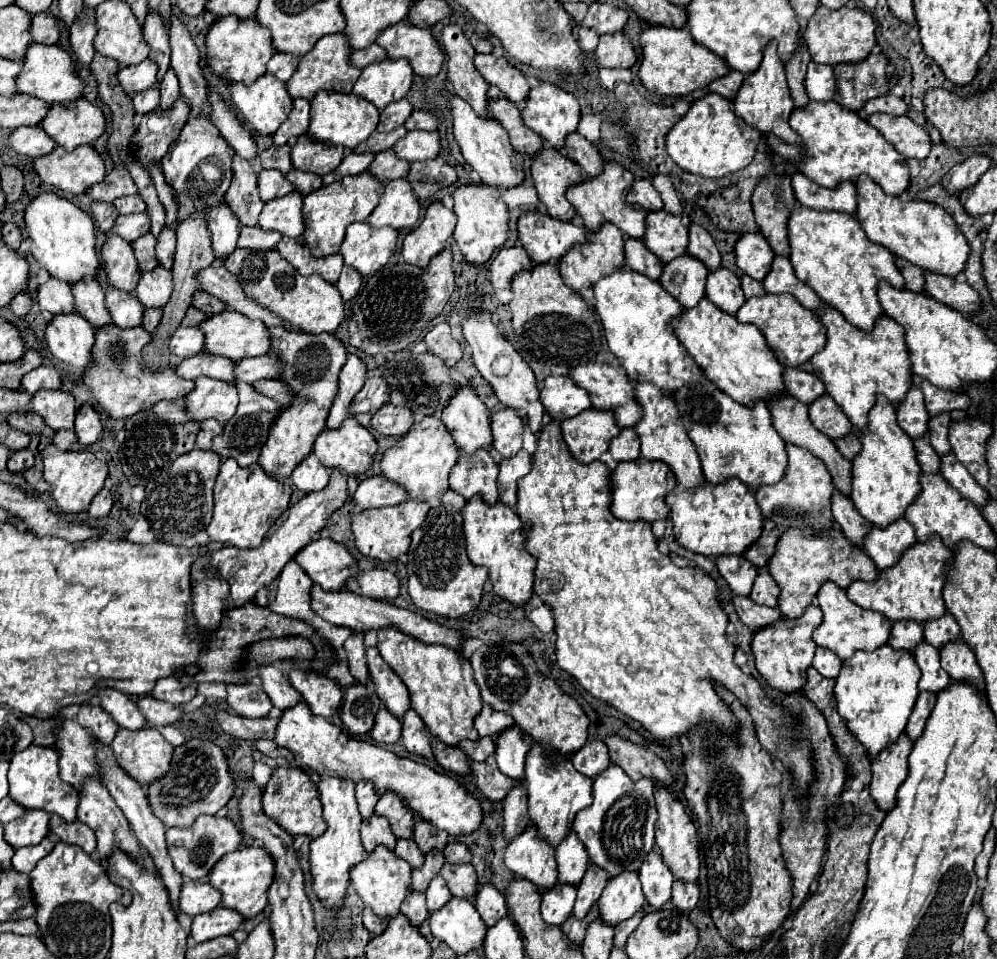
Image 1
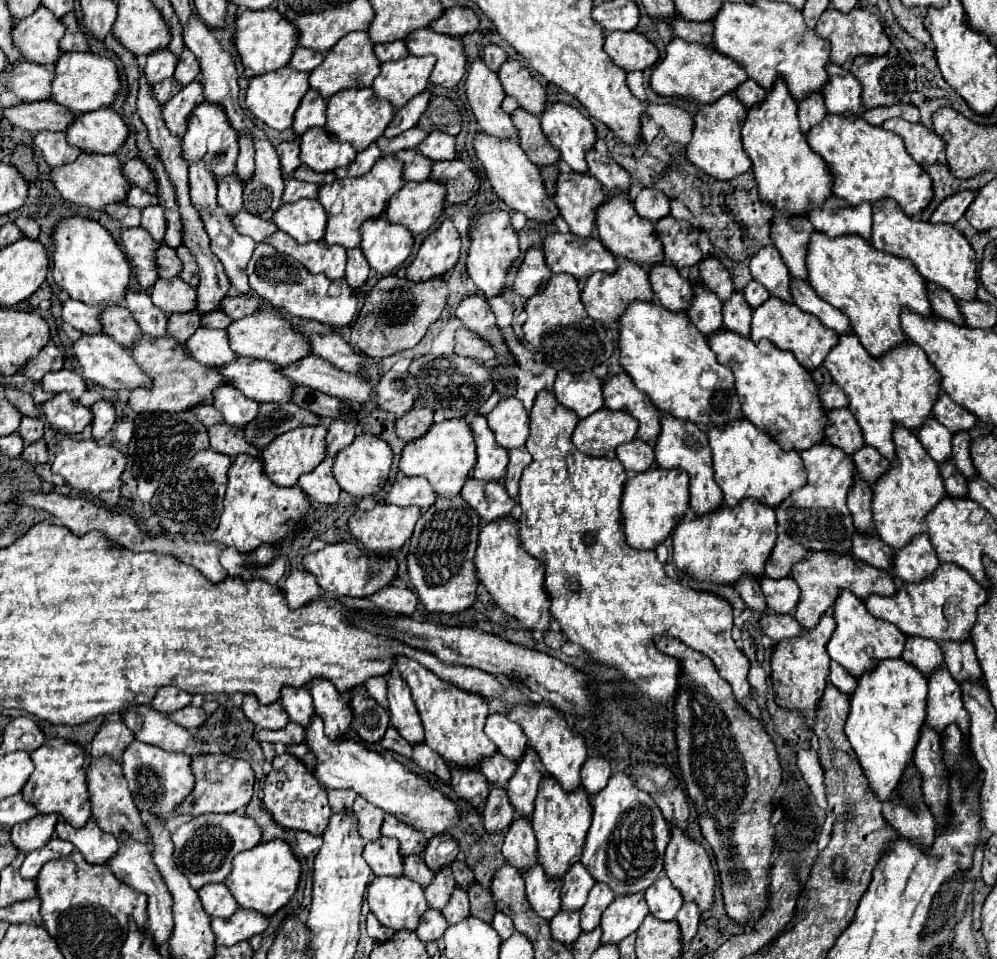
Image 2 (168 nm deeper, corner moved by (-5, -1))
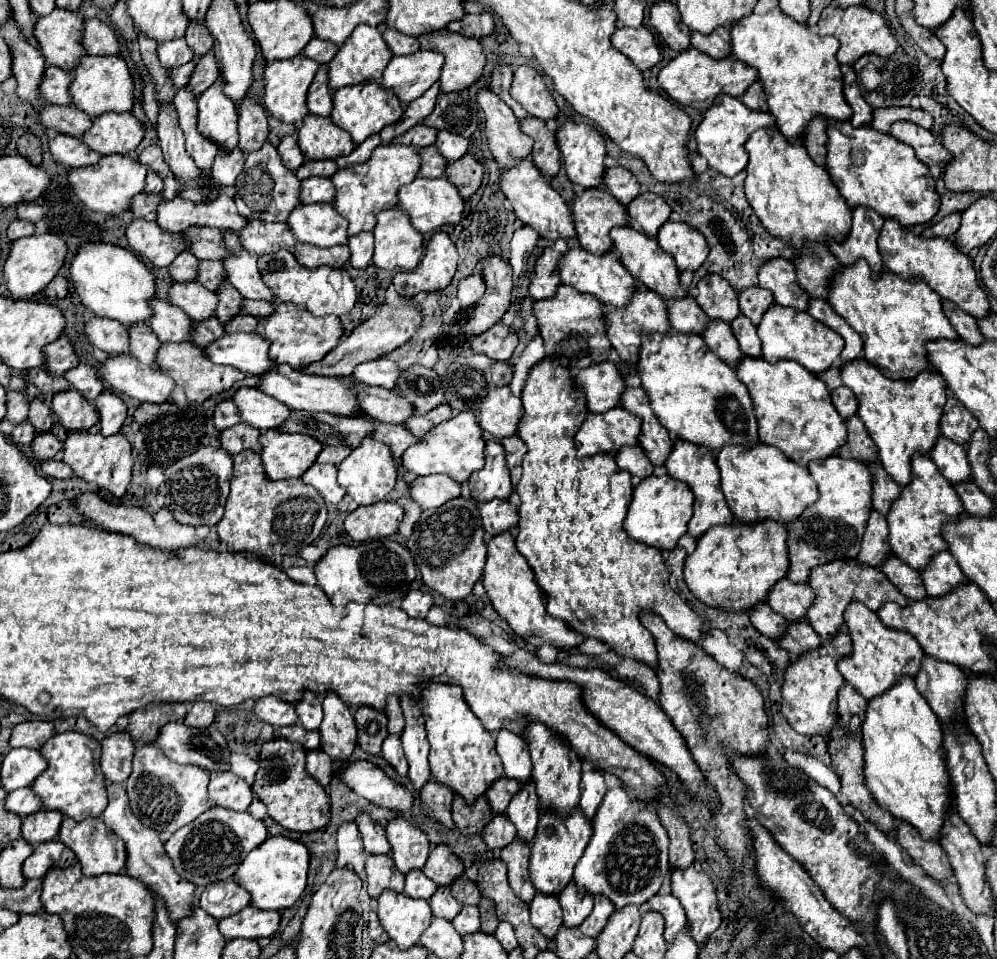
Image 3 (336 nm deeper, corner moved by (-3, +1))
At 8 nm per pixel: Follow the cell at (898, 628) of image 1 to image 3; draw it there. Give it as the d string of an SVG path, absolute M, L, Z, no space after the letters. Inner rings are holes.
M924 654L914 682L942 722L952 722L956 714L964 712L966 676L958 666Z

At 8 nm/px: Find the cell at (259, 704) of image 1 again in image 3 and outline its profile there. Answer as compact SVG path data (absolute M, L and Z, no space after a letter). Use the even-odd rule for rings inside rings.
M274 696L256 700L254 714L260 722L272 724L272 726L292 726L298 722L298 716L294 712L294 704L288 704L280 698L274 698Z

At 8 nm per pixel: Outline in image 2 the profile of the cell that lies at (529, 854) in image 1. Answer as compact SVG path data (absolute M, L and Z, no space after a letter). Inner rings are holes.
M538 864L532 866L530 870L526 870L522 876L526 882L526 896L528 896L532 910L540 918L552 920L560 910L560 886L562 886L562 882L544 878L544 870Z

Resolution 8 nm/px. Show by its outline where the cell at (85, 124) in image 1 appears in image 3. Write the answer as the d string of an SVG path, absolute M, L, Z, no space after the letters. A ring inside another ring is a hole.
M106 112L92 120L92 128L84 132L82 140L94 152L104 154L128 154L136 150L144 138L144 126L130 114Z

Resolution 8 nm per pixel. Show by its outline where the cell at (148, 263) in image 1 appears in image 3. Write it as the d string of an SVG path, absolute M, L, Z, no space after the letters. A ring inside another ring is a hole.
M184 250L168 266L168 272L170 272L172 280L176 280L176 282L188 282L188 280L196 278L196 268L198 268L198 258L190 250Z

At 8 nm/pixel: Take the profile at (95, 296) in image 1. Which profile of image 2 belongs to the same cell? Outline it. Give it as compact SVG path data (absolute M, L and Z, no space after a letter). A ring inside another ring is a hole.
M108 306L102 312L104 332L110 334L122 346L134 346L134 342L142 340L142 330L124 306Z

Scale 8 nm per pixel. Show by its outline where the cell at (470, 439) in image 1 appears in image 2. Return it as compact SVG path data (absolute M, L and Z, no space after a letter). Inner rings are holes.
M478 414L472 422L474 440L478 446L478 462L472 470L472 476L484 482L500 482L506 474L508 452L496 444L494 432L490 432L488 422L482 414Z

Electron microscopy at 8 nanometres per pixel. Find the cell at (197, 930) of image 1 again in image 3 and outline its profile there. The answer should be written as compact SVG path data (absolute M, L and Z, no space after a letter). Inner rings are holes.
M246 906L234 916L228 916L218 922L218 930L224 938L262 938L272 936L278 930L280 914L274 910L256 910Z

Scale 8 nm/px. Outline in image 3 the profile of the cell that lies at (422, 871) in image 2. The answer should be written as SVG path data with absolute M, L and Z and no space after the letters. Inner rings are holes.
M412 870L406 876L406 888L404 888L404 892L408 896L412 896L412 898L430 900L430 896L436 892L436 888L438 886L432 880L428 880L422 870Z

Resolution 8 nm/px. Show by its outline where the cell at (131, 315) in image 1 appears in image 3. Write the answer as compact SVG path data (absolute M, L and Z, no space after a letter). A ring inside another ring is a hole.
M156 298L148 300L148 306L152 306L148 326L160 338L160 342L184 342L190 338L192 320L180 308Z

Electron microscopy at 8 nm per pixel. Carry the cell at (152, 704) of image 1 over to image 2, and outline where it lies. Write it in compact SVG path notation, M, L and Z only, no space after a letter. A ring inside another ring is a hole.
M186 706L186 708L170 714L170 720L178 722L180 726L186 726L190 730L200 728L206 722L206 718L208 718L208 714L204 712L204 708L198 708L198 706Z

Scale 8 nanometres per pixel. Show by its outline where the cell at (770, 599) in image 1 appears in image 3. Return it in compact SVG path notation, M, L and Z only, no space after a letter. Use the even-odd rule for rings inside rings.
M778 580L768 594L768 604L788 622L802 620L808 606L814 600L814 590L808 584L792 584L790 580Z

